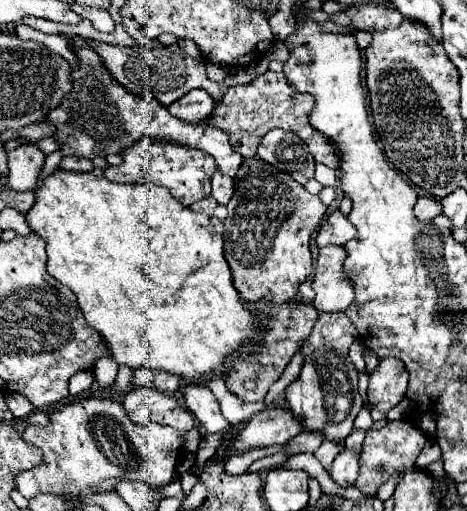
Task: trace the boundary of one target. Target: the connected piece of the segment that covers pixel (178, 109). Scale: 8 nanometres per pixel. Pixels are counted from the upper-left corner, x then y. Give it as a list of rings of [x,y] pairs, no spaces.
[[[195,90],[175,100],[175,104],[167,106],[167,110],[171,112],[171,116],[177,116],[187,124],[203,124],[203,120],[211,114],[213,104],[213,98],[205,90]]]

